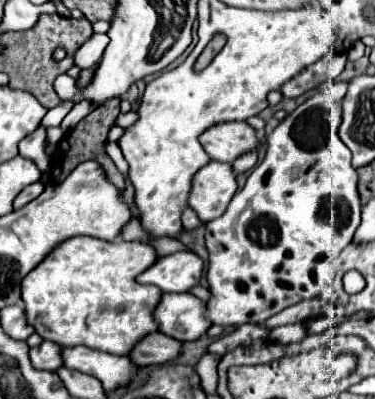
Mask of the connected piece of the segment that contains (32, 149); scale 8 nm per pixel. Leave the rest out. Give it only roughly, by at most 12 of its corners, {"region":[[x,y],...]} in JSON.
{"region":[[39,127],[19,147],[19,155],[49,171],[45,129]]}

